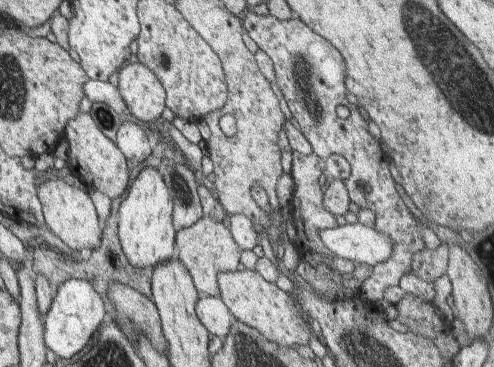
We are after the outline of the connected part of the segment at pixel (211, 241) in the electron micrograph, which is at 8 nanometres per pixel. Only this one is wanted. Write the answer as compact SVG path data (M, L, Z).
M203 216L192 226L178 230L175 237L175 257L188 270L199 294L220 297L218 276L222 272L235 272L241 268L240 254L243 251L234 242L230 230L221 222Z

